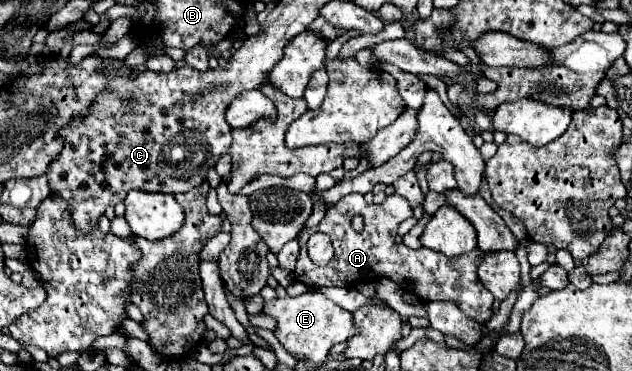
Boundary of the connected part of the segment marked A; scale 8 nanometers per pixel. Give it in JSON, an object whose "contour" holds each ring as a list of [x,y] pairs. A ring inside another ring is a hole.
{"contour":[[[351,193],[349,197],[343,197],[335,207],[327,207],[323,221],[315,229],[305,229],[299,235],[301,253],[297,257],[293,277],[307,287],[351,287],[351,285],[357,285],[363,281],[377,281],[383,277],[387,277],[395,283],[409,281],[409,291],[413,289],[413,293],[417,297],[421,297],[421,301],[425,301],[425,303],[455,301],[467,317],[471,317],[479,323],[487,323],[493,315],[491,305],[495,299],[493,299],[493,295],[489,295],[489,291],[485,291],[485,287],[477,275],[477,263],[481,263],[483,253],[479,249],[473,249],[473,251],[469,251],[469,255],[449,259],[437,251],[421,247],[413,255],[411,249],[407,249],[407,247],[401,249],[395,245],[397,227],[399,227],[399,223],[403,223],[409,217],[413,217],[409,201],[401,199],[401,195],[397,195],[397,193],[389,195],[383,201],[383,205],[375,205],[375,203],[367,205],[361,193]],[[353,215],[363,215],[363,219],[365,219],[365,229],[361,233],[357,233],[351,227]],[[313,231],[321,231],[321,233],[329,235],[333,241],[335,255],[333,255],[331,263],[325,267],[313,265],[311,259],[307,257],[305,245]]]}

